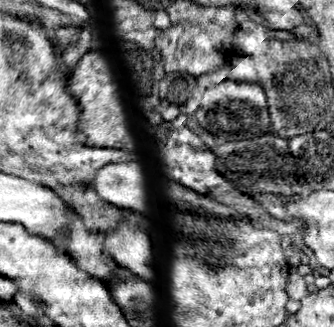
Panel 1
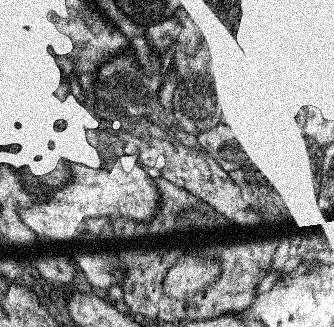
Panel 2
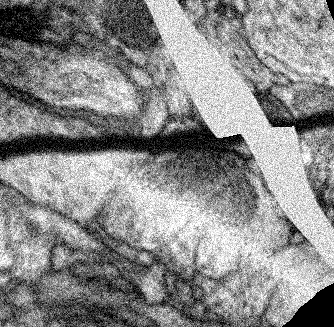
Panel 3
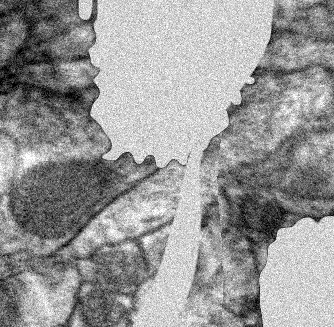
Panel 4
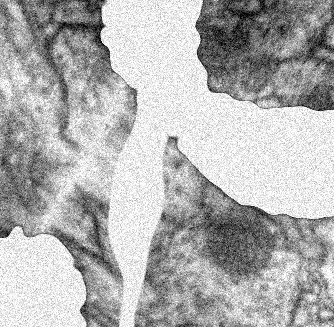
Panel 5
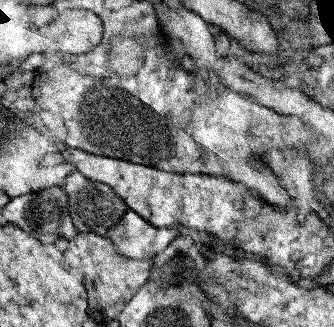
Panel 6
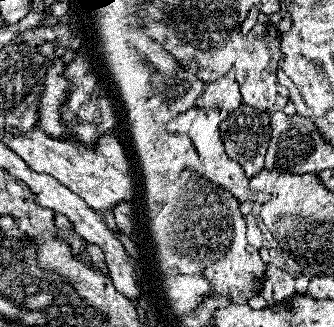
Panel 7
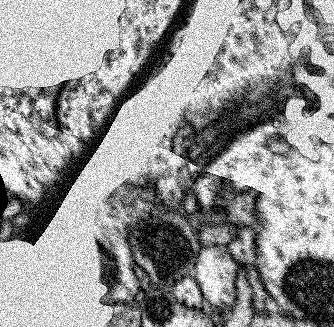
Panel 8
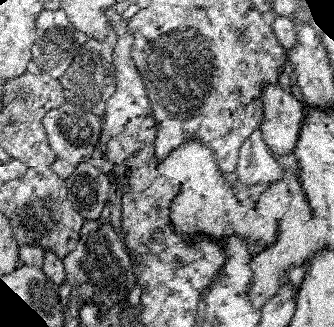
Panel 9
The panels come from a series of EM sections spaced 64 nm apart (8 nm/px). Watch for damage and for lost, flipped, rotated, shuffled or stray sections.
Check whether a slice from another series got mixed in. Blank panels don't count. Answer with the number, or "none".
8

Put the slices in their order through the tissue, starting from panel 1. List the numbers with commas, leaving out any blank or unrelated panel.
1, 5, 9, 2, 4, 6, 7, 3

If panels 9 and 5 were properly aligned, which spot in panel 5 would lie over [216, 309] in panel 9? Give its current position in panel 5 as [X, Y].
[43, 83]

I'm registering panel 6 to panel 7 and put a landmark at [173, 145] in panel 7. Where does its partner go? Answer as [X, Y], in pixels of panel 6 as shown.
[167, 217]

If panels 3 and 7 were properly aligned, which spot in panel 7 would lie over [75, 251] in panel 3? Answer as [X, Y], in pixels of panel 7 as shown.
[77, 224]

